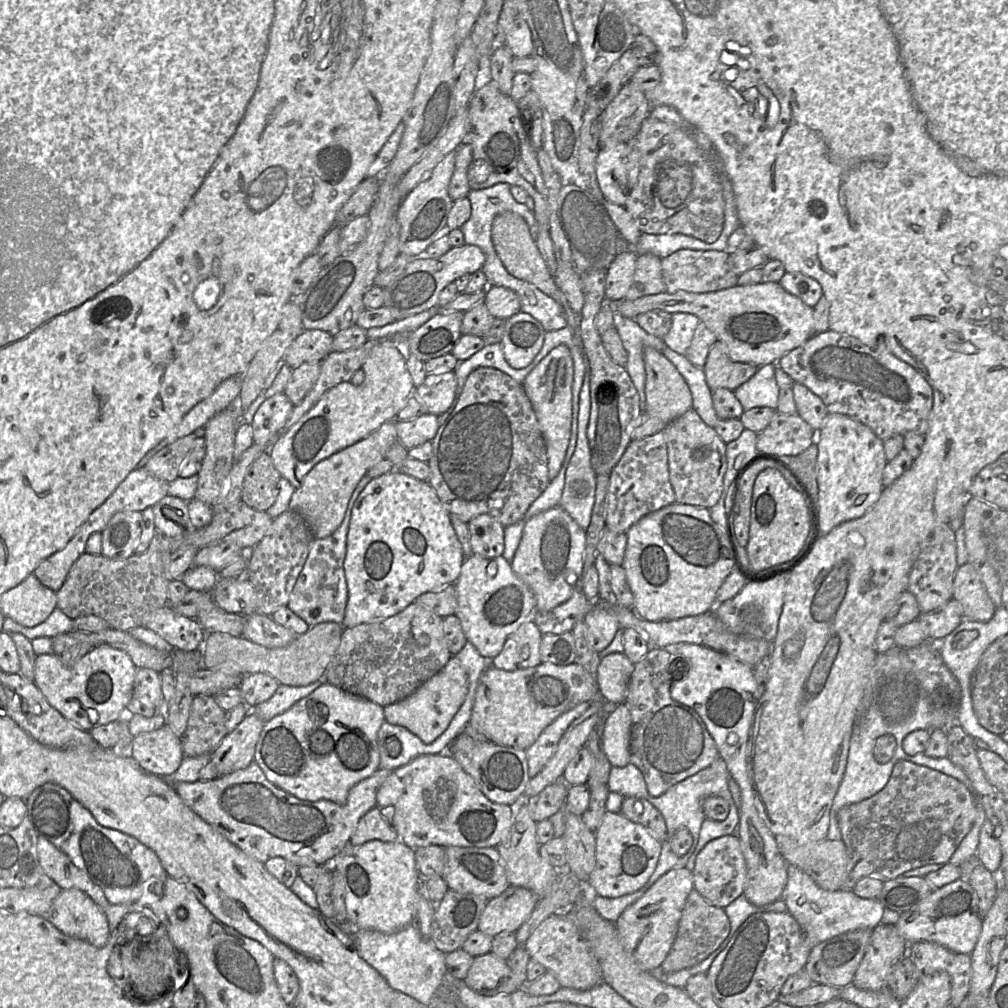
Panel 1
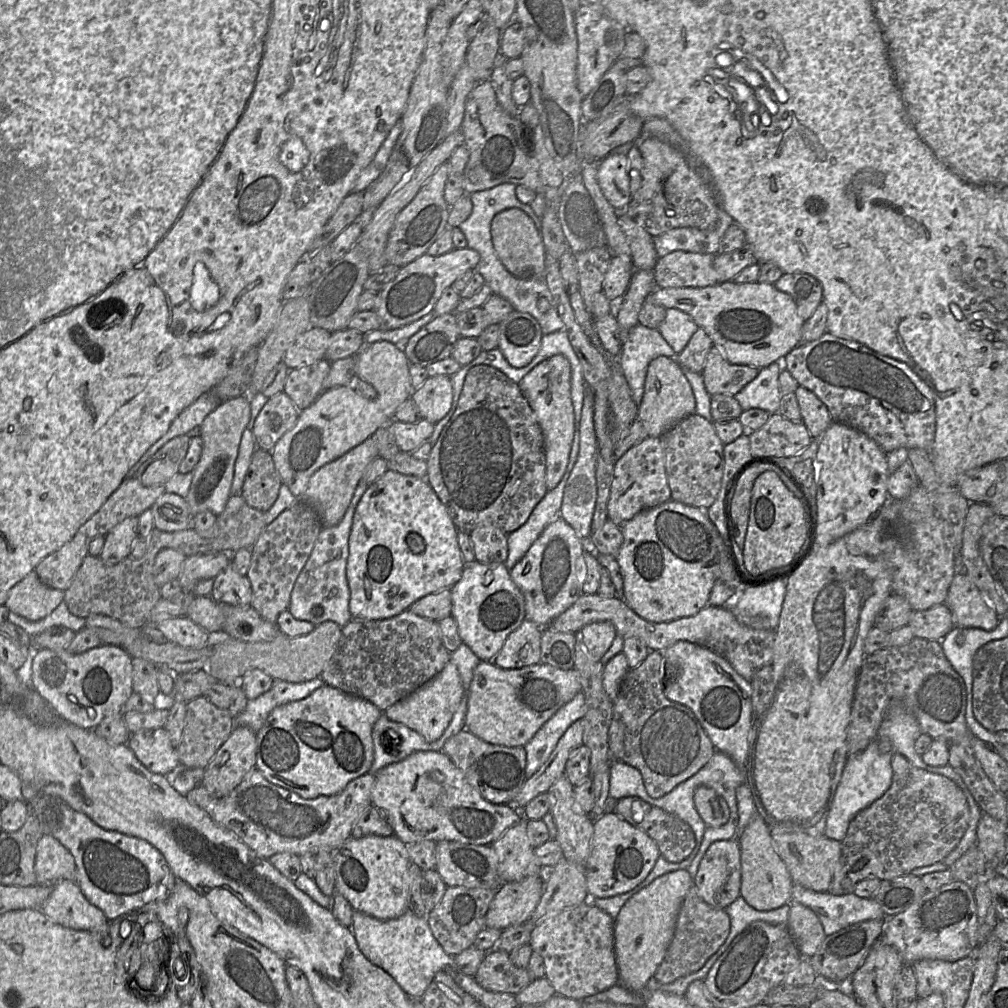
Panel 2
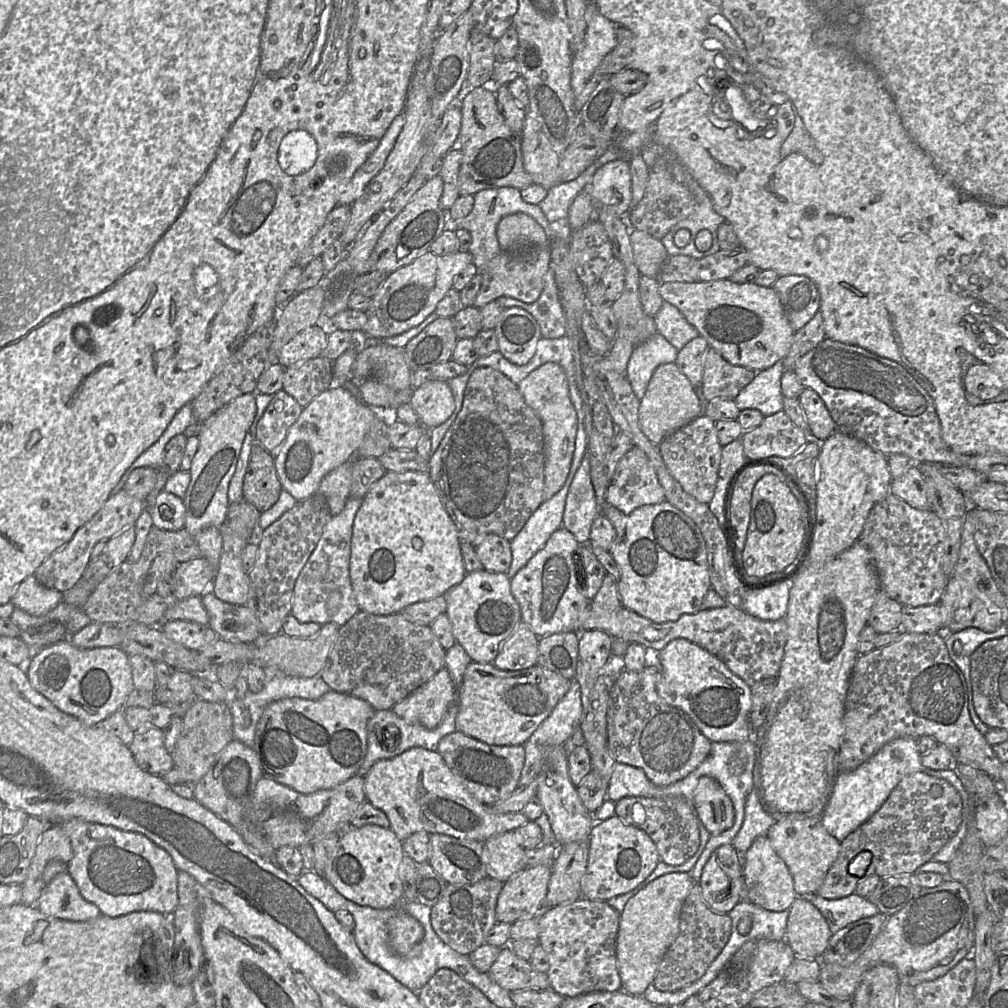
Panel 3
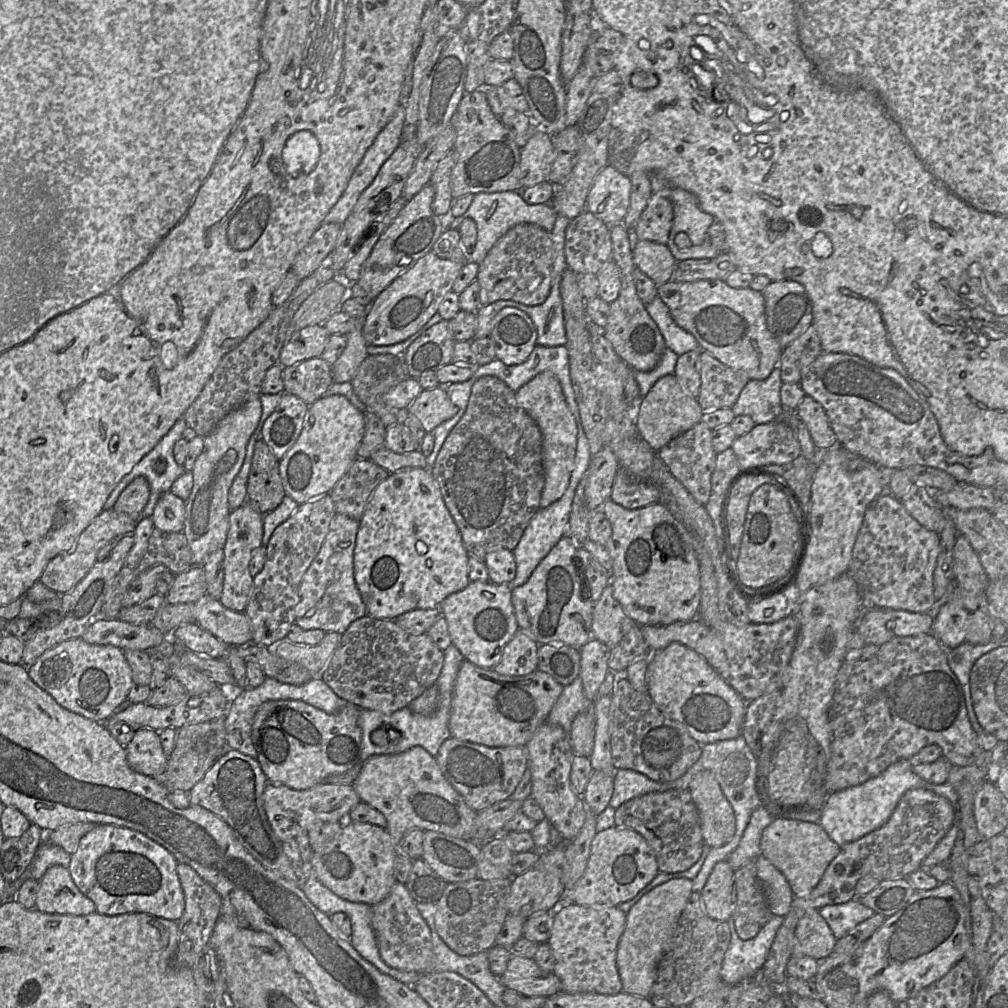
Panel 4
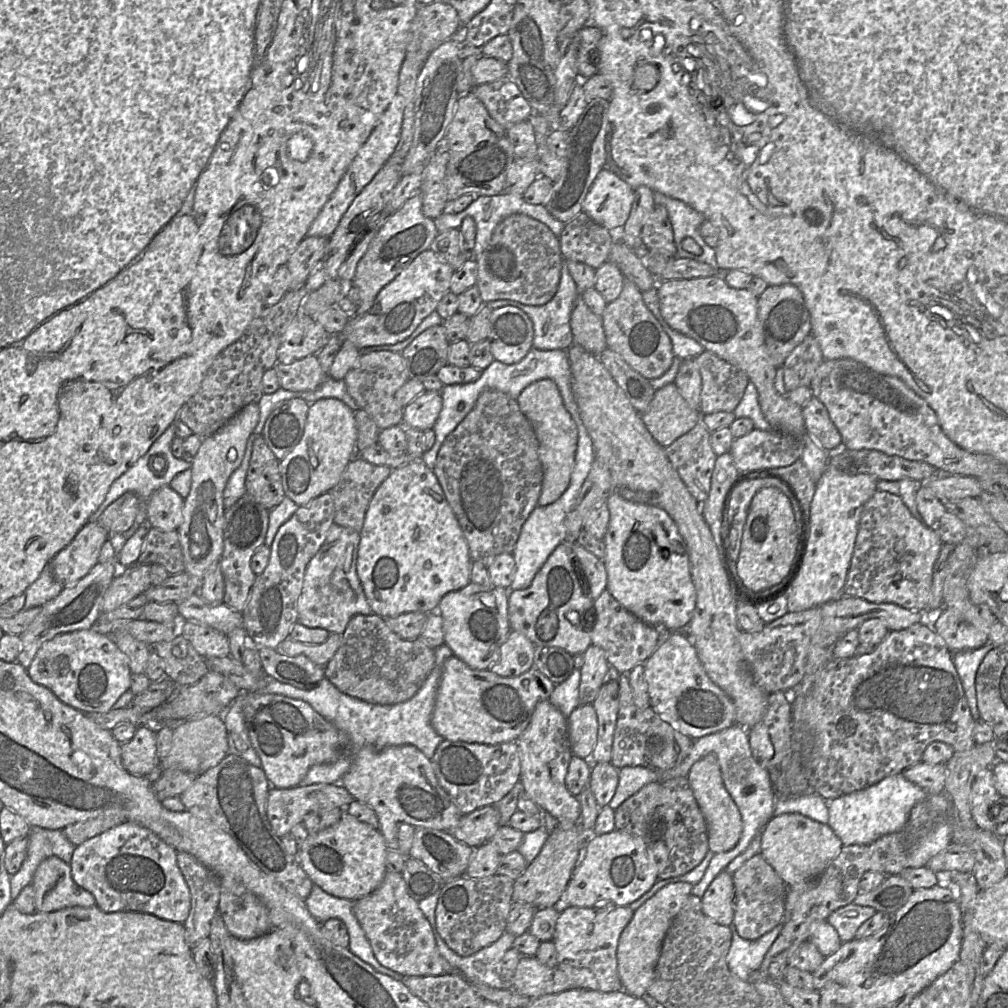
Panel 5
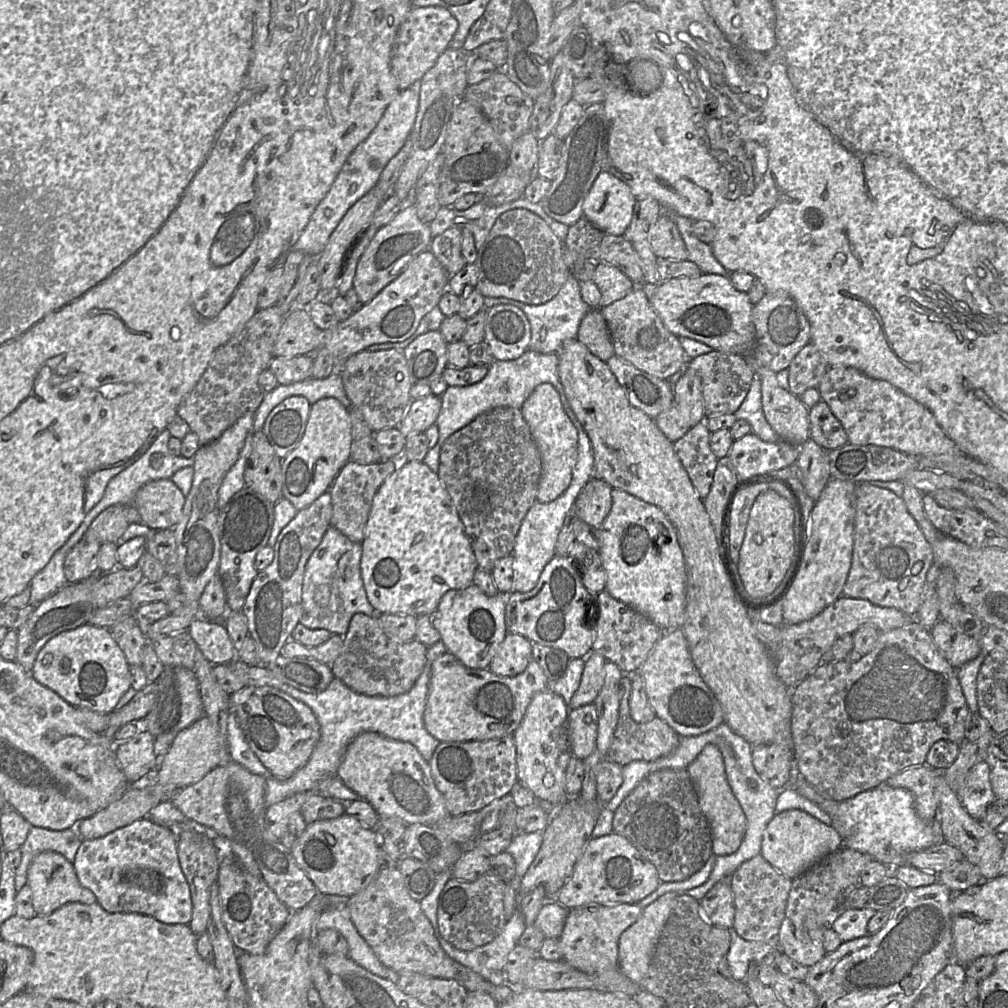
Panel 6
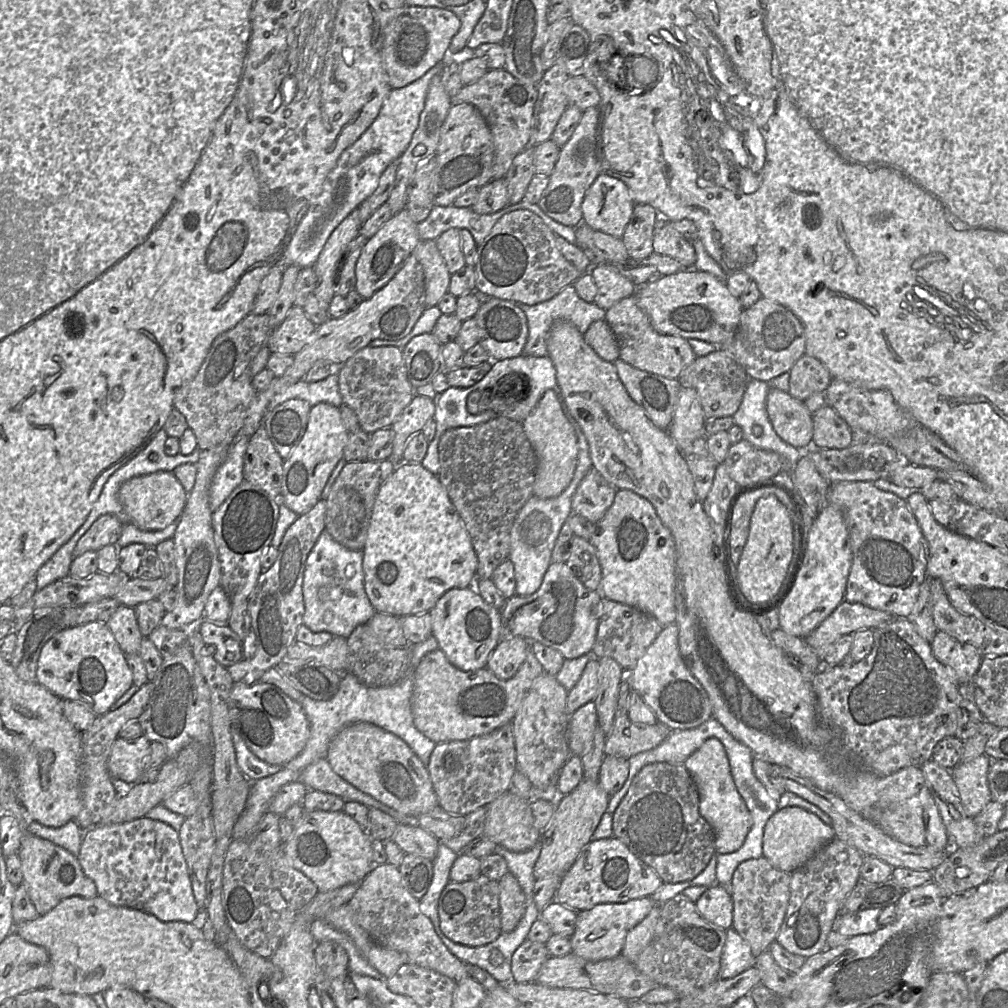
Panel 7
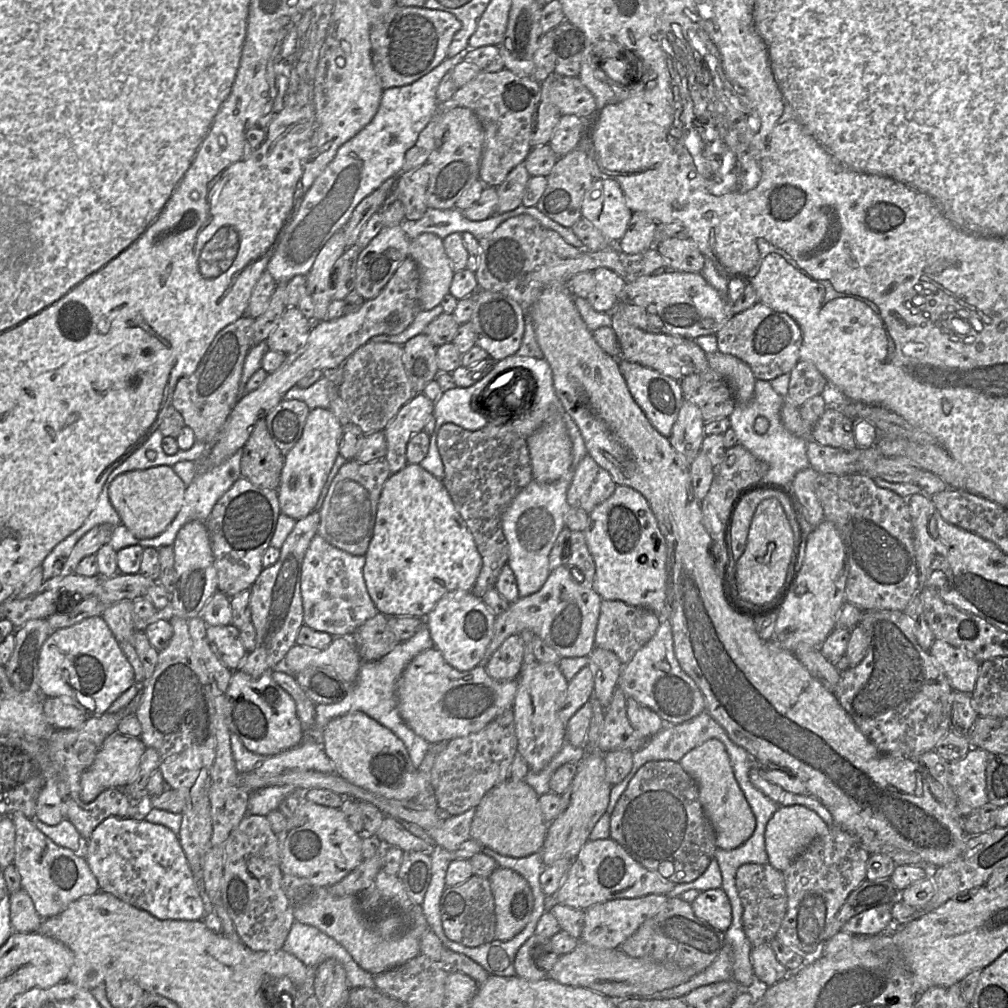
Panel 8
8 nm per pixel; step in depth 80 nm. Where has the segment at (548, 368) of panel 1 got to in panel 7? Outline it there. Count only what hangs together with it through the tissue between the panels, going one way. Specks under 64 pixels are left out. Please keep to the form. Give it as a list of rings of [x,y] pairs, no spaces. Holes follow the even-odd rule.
[[[544,392],[534,410],[523,421],[525,434],[538,459],[533,494],[550,499],[559,496],[571,483],[577,466],[578,442],[573,426],[565,417],[555,392]]]

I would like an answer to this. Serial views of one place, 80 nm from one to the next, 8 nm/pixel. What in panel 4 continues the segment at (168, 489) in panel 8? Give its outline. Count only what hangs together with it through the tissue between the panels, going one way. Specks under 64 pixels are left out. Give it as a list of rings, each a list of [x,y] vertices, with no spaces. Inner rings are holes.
[[[171,491],[159,497],[150,516],[154,527],[167,532],[181,532],[185,521],[185,501]]]

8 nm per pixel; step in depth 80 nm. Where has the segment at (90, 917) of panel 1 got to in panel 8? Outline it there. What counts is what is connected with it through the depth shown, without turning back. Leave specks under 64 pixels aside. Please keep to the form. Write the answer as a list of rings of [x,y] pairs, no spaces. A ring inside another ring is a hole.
[[[14,812],[10,816],[16,829],[13,863],[21,877],[21,888],[30,896],[42,919],[55,916],[71,902],[99,891],[97,879],[84,858],[54,843],[23,813]]]

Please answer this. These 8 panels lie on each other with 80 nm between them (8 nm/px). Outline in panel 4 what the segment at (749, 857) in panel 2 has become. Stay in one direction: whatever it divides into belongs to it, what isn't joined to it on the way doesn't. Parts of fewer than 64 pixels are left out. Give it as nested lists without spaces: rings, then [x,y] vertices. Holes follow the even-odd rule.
[[[761,854],[754,859],[754,862],[770,911],[773,915],[785,917],[795,898],[787,879]]]

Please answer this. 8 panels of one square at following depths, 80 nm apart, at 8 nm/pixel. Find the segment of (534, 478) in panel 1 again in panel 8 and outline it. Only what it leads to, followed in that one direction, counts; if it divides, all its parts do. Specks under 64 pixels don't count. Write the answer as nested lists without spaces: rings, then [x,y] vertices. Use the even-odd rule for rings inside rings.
[[[445,423],[441,426],[441,428],[438,431],[437,434],[437,447],[444,465],[444,477],[443,477],[443,484],[448,491],[454,505],[456,506],[457,511],[463,518],[464,522],[466,523],[468,529],[470,530],[477,550],[482,558],[482,567],[479,573],[479,576],[476,580],[475,585],[473,586],[471,592],[475,594],[476,596],[482,598],[482,596],[490,589],[495,588],[495,584],[497,582],[497,579],[499,577],[499,574],[502,570],[502,568],[508,563],[508,557],[509,557],[509,547],[507,540],[505,538],[503,529],[502,529],[502,516],[508,506],[511,504],[513,499],[516,497],[516,495],[525,488],[532,480],[532,465],[531,465],[531,459],[529,454],[529,449],[526,443],[526,438],[523,438],[520,436],[510,424],[502,424],[502,425],[493,425],[488,424],[482,429],[476,430],[476,431],[468,431],[463,428],[461,428],[458,425],[455,425],[453,423]]]

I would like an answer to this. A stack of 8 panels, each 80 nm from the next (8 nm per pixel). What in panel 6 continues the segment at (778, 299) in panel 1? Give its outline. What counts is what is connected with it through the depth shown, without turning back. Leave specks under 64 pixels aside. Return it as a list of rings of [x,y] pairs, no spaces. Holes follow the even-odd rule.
[[[701,273],[659,282],[650,299],[665,327],[677,335],[698,340],[713,350],[749,358],[755,343],[753,304],[748,293],[738,291],[728,276]],[[756,368],[756,376],[761,382],[762,408],[767,422],[780,440],[801,446],[810,438],[809,408],[800,397],[779,386],[775,372]]]

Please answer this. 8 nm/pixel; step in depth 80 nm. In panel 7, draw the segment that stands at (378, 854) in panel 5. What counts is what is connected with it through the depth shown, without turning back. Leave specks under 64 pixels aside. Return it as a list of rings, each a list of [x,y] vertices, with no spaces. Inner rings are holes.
[[[343,810],[303,812],[302,817],[293,827],[291,838],[282,846],[290,864],[305,874],[317,886],[318,892],[327,892],[346,884],[362,882],[372,869],[378,866],[373,863],[372,839]]]

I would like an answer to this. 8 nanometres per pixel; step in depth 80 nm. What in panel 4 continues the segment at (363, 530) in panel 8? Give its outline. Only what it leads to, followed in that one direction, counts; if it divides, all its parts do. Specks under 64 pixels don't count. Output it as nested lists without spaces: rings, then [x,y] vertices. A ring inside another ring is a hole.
[[[356,458],[330,491],[336,513],[360,520],[376,487],[390,472],[369,458]]]

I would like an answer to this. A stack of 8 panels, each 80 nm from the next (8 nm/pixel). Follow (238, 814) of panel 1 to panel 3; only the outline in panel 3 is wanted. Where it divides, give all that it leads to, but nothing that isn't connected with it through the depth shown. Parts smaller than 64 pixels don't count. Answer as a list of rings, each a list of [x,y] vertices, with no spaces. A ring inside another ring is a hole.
[[[354,775],[345,782],[311,794],[301,794],[287,786],[262,776],[256,784],[252,796],[253,823],[257,825],[271,846],[278,850],[283,846],[299,848],[331,832],[341,832],[351,824],[357,810],[367,801],[364,791],[364,777]]]

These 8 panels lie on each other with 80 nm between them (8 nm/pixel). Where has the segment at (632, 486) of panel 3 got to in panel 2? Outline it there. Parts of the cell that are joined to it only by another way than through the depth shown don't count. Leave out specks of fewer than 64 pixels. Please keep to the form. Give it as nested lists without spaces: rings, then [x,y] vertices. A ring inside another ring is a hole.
[[[646,437],[616,460],[607,511],[608,519],[616,525],[621,525],[639,512],[659,506],[671,499],[672,491],[666,472],[662,437]]]

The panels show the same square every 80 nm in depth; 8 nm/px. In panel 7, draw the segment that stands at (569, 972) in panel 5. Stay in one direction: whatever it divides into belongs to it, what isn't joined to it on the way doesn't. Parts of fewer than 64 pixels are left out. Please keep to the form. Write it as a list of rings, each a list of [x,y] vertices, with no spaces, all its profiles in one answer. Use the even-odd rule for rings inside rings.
[[[643,897],[624,903],[597,904],[589,910],[576,911],[575,929],[569,937],[571,952],[588,961],[600,961],[618,956],[627,933],[640,923],[655,905],[651,897]]]

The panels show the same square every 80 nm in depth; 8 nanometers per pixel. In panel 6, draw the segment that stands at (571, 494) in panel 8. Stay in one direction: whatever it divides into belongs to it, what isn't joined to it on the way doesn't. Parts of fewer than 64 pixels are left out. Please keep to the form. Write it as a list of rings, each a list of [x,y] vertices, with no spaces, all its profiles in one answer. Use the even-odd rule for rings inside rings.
[[[595,476],[589,479],[574,503],[578,518],[599,529],[611,510],[612,489],[605,481]]]

